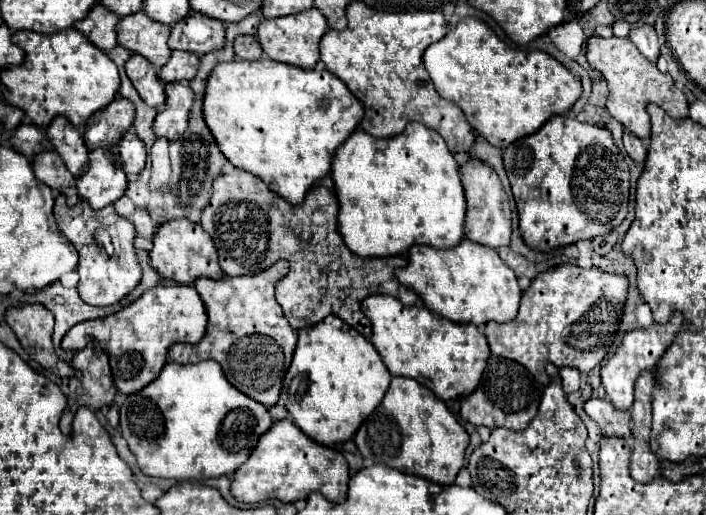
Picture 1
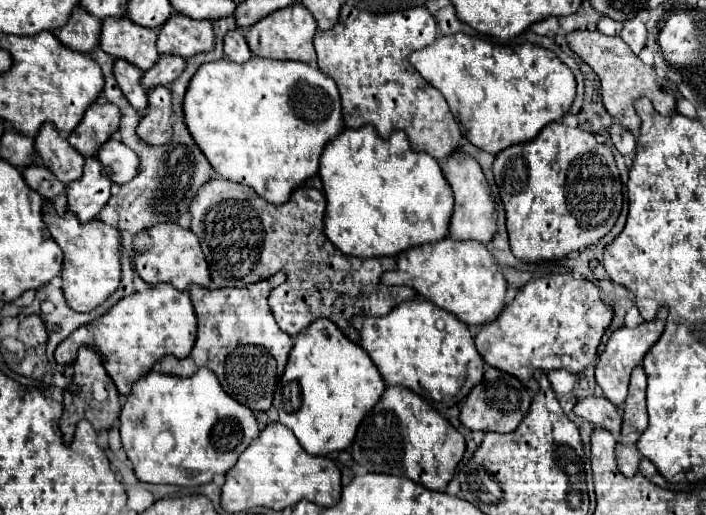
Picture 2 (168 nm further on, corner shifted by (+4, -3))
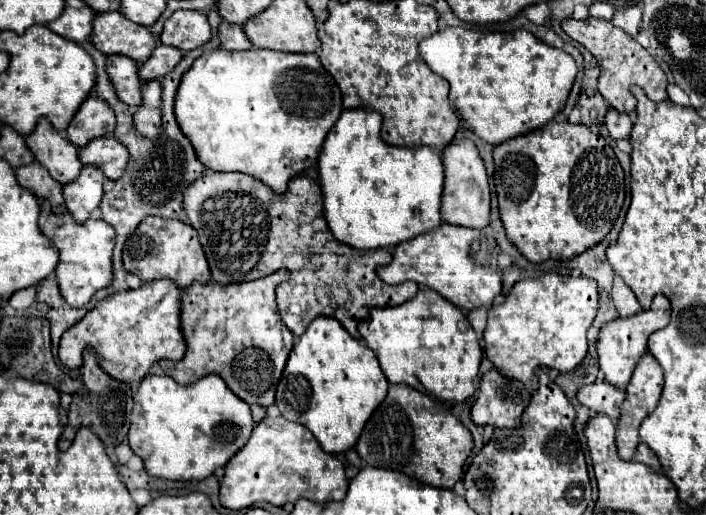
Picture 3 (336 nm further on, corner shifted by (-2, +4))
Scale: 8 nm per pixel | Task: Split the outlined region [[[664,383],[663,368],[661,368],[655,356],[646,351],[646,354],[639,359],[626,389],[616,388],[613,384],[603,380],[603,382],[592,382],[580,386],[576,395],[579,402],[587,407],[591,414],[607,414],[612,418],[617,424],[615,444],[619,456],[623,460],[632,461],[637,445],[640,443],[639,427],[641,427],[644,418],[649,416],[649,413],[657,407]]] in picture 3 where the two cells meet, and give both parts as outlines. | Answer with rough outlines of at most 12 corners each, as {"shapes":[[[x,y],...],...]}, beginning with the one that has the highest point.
{"shapes":[[[639,359],[616,422],[615,444],[632,461],[639,427],[657,407],[663,368]],[[606,380],[578,388],[577,398],[591,414],[616,423],[626,389]]]}

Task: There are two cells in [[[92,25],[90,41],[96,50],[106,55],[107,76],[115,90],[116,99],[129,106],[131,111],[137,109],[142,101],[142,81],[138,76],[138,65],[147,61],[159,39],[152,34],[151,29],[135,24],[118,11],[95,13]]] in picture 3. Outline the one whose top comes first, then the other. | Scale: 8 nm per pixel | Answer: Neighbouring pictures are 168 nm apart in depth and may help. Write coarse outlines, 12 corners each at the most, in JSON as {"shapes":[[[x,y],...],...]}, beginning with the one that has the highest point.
{"shapes":[[[121,12],[95,13],[90,41],[138,65],[159,39]],[[122,55],[106,56],[116,99],[131,111],[141,105],[138,64]]]}

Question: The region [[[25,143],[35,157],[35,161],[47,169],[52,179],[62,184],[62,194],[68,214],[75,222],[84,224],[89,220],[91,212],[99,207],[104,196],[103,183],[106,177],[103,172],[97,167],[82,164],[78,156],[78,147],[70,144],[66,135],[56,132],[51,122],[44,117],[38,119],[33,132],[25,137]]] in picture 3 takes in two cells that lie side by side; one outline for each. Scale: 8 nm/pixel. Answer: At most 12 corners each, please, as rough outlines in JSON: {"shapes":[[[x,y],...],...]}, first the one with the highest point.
{"shapes":[[[38,119],[25,137],[35,161],[62,185],[84,168],[78,147]],[[84,165],[62,185],[65,207],[84,224],[104,196],[105,175]]]}

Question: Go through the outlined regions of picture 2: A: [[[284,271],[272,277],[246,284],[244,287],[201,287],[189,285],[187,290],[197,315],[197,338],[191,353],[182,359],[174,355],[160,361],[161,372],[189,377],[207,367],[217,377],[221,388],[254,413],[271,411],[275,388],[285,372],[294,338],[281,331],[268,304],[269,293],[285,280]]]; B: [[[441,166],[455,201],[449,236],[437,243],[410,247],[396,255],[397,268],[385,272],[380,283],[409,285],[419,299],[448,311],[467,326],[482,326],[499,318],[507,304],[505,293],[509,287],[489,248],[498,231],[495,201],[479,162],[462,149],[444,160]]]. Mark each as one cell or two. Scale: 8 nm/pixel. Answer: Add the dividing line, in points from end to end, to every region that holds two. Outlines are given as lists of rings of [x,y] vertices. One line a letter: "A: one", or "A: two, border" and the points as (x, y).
A: one
B: two, border (449, 236), (458, 240), (476, 240), (488, 246)

